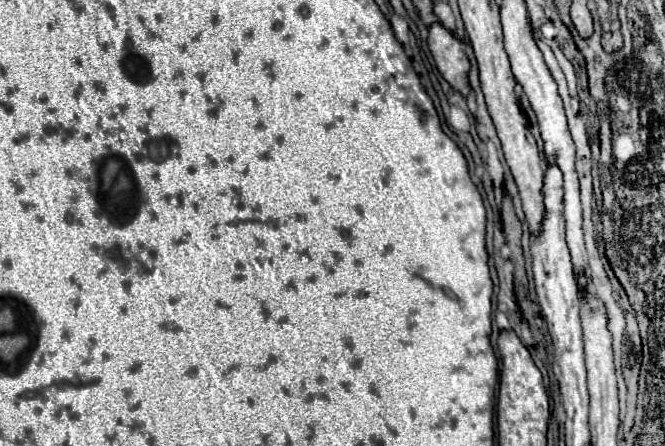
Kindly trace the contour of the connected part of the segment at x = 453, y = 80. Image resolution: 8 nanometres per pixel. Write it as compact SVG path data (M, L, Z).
M441 24L429 28L429 50L435 58L435 66L441 76L463 96L471 94L469 88L469 70L471 62L461 48L461 42L455 34L451 34Z

